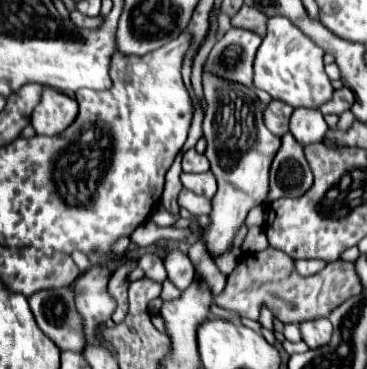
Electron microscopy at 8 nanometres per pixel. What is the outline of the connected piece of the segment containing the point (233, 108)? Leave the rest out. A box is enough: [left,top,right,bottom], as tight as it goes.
[203,72,281,260]

